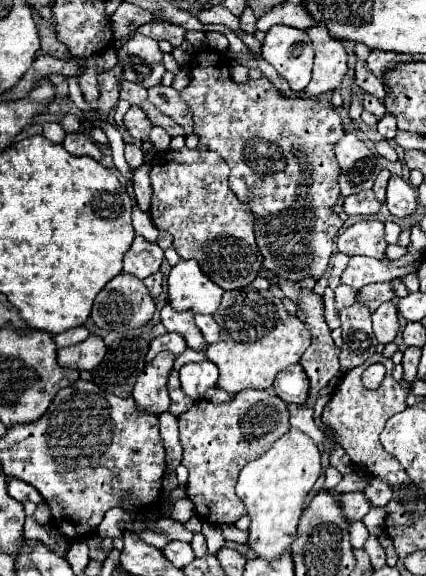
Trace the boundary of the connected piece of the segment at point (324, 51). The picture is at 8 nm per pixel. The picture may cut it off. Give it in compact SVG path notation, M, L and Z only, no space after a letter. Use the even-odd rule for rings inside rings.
M316 24L306 30L312 38L316 58L314 58L314 70L312 80L308 88L304 90L308 96L320 96L324 92L336 90L346 76L346 50L340 40L328 34L328 28L324 24Z

